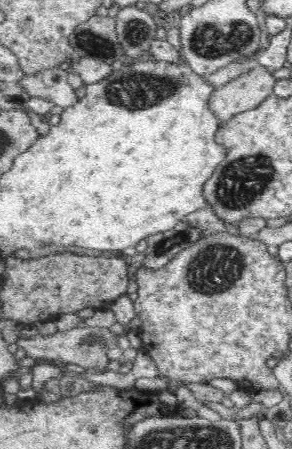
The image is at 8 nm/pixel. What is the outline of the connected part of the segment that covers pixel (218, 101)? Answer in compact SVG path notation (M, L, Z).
M254 64L246 73L230 80L209 93L208 109L222 127L236 112L255 108L268 94L274 83L272 70Z

